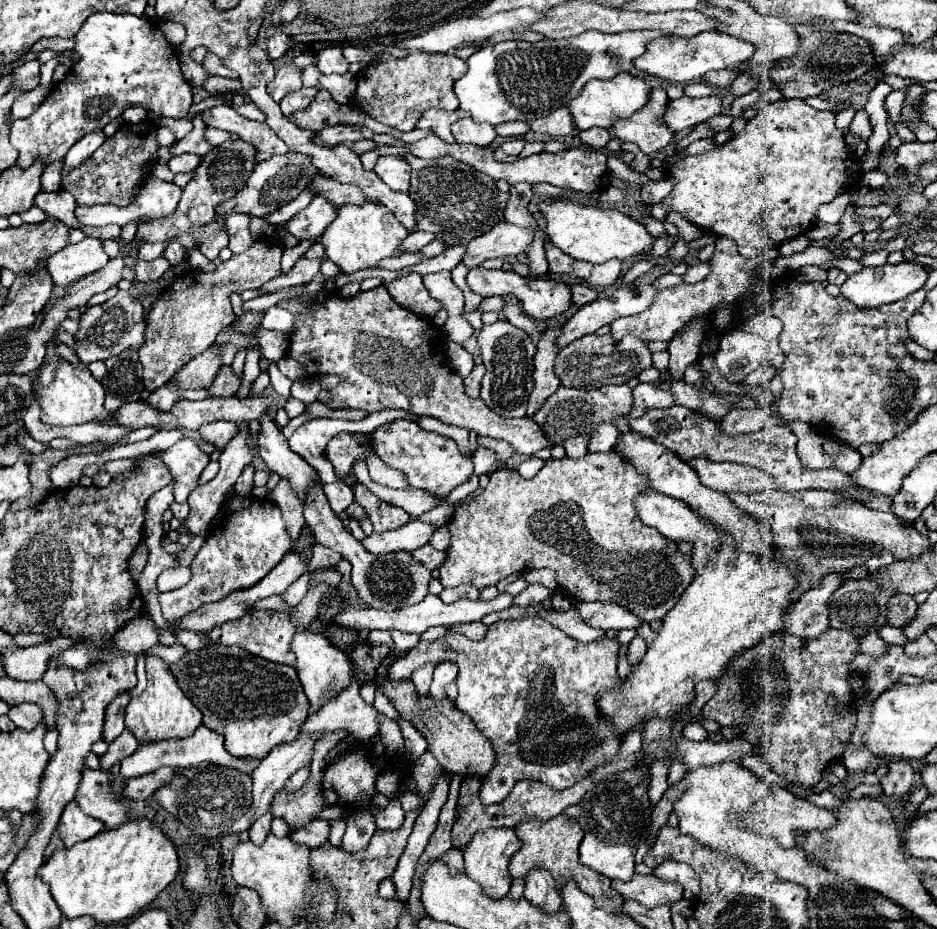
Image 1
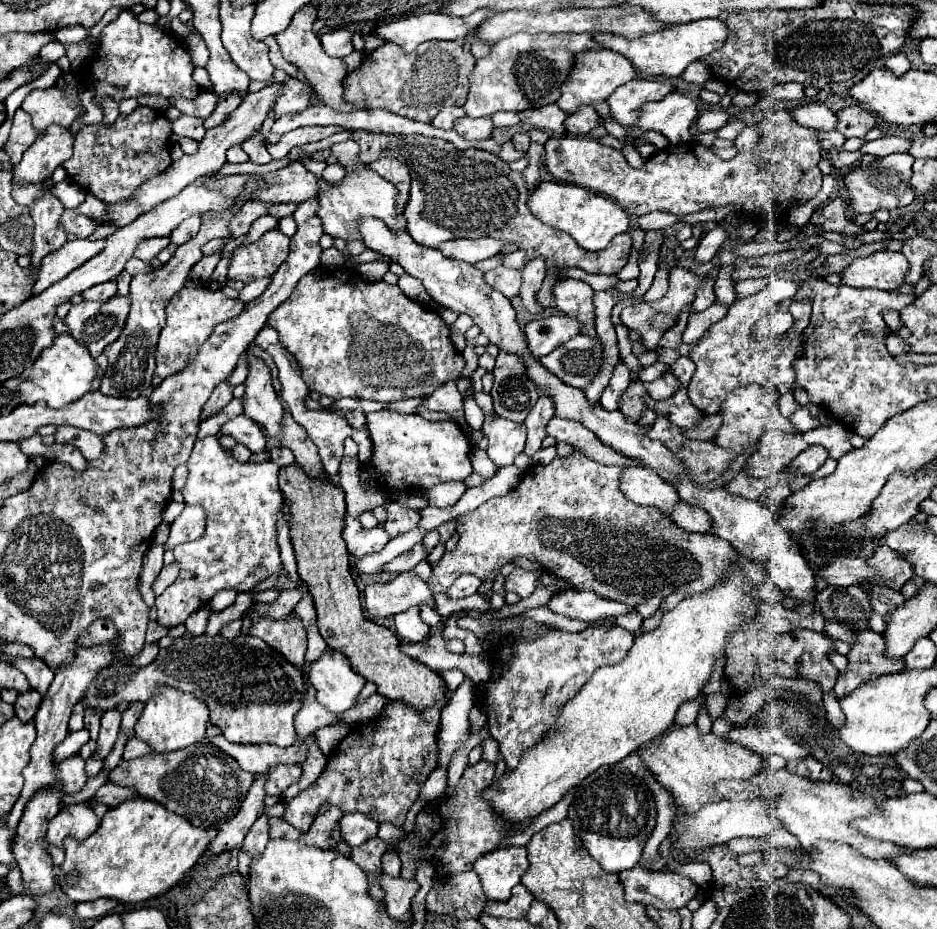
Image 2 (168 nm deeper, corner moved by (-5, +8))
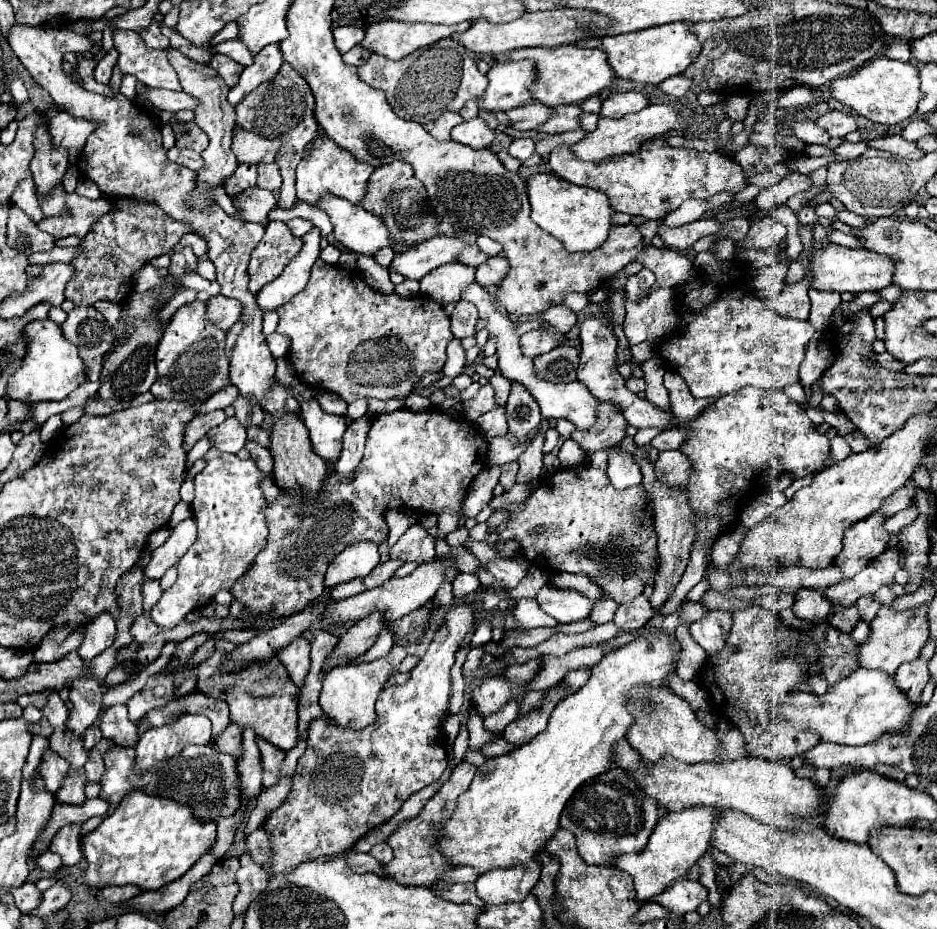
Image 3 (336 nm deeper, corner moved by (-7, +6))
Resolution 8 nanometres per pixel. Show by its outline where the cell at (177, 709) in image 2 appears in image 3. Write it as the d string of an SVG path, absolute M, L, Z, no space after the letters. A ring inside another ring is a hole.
M186 715L160 729L144 733L136 745L134 767L140 773L146 773L154 763L178 755L186 745L208 745L210 737L212 725L208 717Z

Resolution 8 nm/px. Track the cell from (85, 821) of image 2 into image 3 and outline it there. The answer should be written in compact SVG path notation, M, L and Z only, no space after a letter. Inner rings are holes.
M70 823L66 825L62 831L58 831L48 847L48 851L58 853L62 857L62 865L64 867L72 867L76 863L80 863L82 859L82 849L80 849L80 823Z

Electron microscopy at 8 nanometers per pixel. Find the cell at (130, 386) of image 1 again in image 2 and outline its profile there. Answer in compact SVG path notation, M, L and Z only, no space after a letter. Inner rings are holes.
M250 179L244 185L244 191L234 199L234 203L226 209L220 211L206 211L202 215L202 225L200 231L194 239L182 243L174 257L164 263L158 269L152 269L150 273L136 273L132 277L130 283L130 297L132 297L132 309L130 309L130 317L128 323L120 335L120 339L116 339L116 343L108 345L104 349L106 357L108 357L108 369L104 373L102 385L100 385L100 393L110 395L110 397L138 397L146 387L150 387L152 381L152 371L154 371L154 351L156 351L156 343L158 343L158 335L164 327L164 309L170 303L170 299L176 295L176 291L180 291L192 271L192 267L202 259L202 245L206 245L210 239L214 237L228 237L230 235L230 221L232 217L236 217L242 209L242 205L246 201L252 199L252 195L260 189L264 189L266 183L262 179Z

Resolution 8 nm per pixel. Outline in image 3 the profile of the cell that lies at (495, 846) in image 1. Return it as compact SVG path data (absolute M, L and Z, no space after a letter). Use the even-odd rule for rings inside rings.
M532 859L526 865L508 867L508 869L492 869L476 879L478 897L486 905L504 905L504 903L520 903L538 883L540 865Z

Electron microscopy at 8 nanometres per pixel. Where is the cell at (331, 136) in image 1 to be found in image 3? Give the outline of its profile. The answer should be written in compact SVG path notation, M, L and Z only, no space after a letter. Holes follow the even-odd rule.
M238 131L232 137L232 149L238 157L238 163L270 163L278 153L278 143L262 139L260 135Z

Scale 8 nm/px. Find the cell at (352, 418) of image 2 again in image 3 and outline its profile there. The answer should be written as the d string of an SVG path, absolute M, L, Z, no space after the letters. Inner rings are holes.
M356 399L354 403L348 405L348 413L346 413L346 417L350 417L350 419L358 419L358 417L366 415L366 411L368 411L368 401L366 401L366 399Z

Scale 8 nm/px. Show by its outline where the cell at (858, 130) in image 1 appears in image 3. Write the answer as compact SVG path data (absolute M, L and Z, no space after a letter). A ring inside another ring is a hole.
M828 111L826 115L816 119L816 125L822 127L830 137L844 137L850 131L856 131L856 119L850 113L842 113L842 111Z

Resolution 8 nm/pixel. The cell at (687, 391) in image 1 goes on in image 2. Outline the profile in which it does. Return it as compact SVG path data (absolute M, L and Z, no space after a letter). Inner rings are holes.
M666 373L664 377L660 377L660 379L652 381L652 383L646 383L646 387L648 387L648 393L650 393L656 401L660 401L660 399L672 397L672 395L680 389L680 381L678 381L672 373Z

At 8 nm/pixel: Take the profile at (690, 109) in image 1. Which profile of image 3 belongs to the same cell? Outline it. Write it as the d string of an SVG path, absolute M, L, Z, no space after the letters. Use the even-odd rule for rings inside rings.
M650 105L634 115L626 115L622 119L608 119L608 117L600 117L596 131L586 133L584 139L580 139L578 143L570 145L570 151L574 157L582 159L582 161L592 161L598 163L606 157L614 157L614 155L624 155L624 153L634 153L638 149L638 145L642 145L644 141L658 137L666 131L672 131L678 123L678 115L674 109L670 109L668 105Z

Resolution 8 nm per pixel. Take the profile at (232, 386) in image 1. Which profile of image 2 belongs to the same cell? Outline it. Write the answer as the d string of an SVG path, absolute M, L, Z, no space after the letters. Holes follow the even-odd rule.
M224 379L220 385L216 385L216 389L212 391L204 409L206 411L222 411L232 401L232 391L234 391L234 387L228 383L228 379Z

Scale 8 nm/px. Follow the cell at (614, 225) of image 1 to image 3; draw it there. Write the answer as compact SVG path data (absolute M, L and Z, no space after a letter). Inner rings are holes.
M536 173L526 183L528 201L532 205L532 221L556 237L566 251L592 251L598 245L602 245L608 237L608 231L612 227L612 209L608 203L608 197L602 191L578 187L570 181L564 181L556 173Z

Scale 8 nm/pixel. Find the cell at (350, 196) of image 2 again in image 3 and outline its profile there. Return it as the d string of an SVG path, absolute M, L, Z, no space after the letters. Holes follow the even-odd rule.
M318 137L318 139L312 141L310 155L304 157L300 161L300 165L296 167L298 199L306 201L308 205L316 205L320 201L320 197L330 191L330 193L334 193L338 197L344 197L344 199L352 201L354 205L360 205L362 197L366 195L368 179L370 179L372 171L374 171L374 167L370 163L360 163L346 149L336 145L332 139Z

